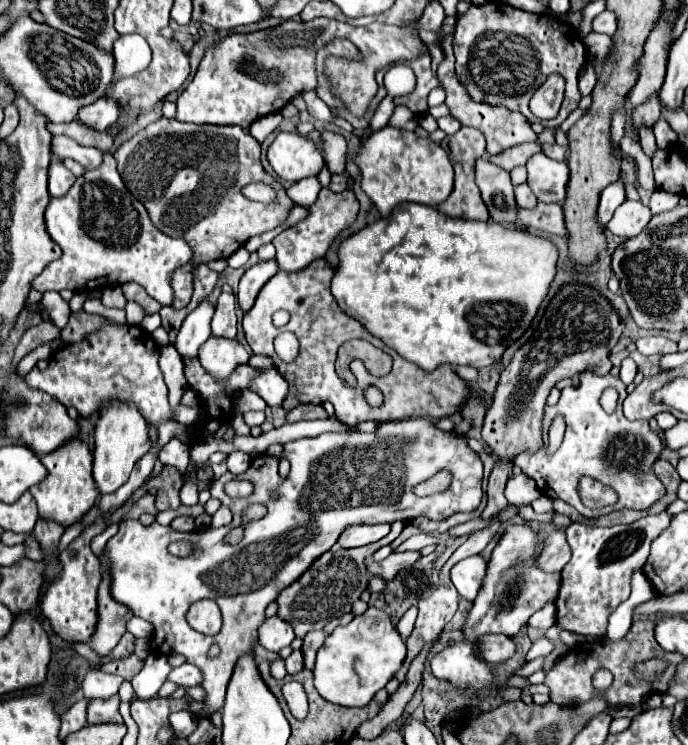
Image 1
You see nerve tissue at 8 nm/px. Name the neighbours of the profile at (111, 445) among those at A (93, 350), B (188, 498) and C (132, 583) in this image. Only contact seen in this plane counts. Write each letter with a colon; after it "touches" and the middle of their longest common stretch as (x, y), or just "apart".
A: touches (147, 434)
B: apart
C: apart

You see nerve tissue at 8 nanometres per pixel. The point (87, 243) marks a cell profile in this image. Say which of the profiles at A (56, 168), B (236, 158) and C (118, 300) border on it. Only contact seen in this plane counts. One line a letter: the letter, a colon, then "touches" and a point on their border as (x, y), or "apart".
A: touches (67, 191)
B: touches (147, 211)
C: touches (111, 284)

